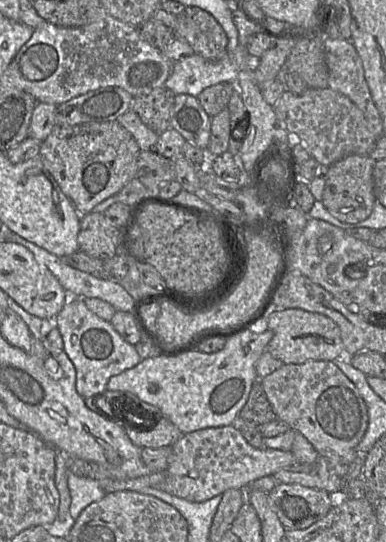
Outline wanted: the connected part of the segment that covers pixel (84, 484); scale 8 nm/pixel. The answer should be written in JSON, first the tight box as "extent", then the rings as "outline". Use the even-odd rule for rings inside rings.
{"extent":[67,471,106,519],"outline":[[[67,471],[67,476],[71,496],[69,511],[71,517],[76,519],[85,507],[102,499],[106,495],[106,492],[97,480],[79,477],[69,471]]]}

